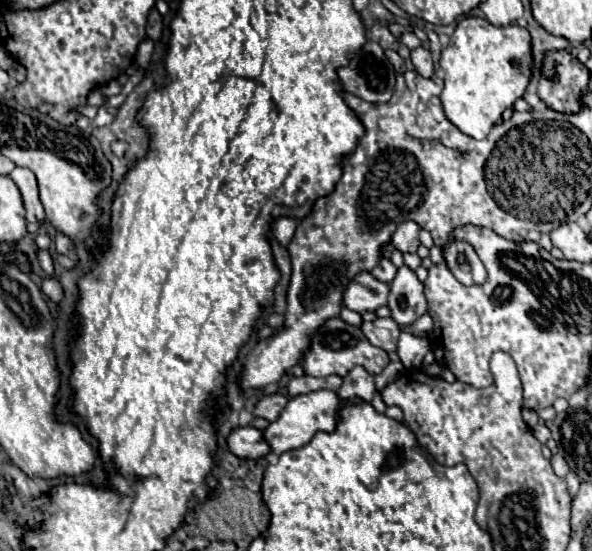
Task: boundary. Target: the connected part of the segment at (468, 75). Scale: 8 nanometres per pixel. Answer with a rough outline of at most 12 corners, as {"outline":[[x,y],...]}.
{"outline":[[459,20],[441,54],[445,116],[485,138],[523,96],[531,36]]}

